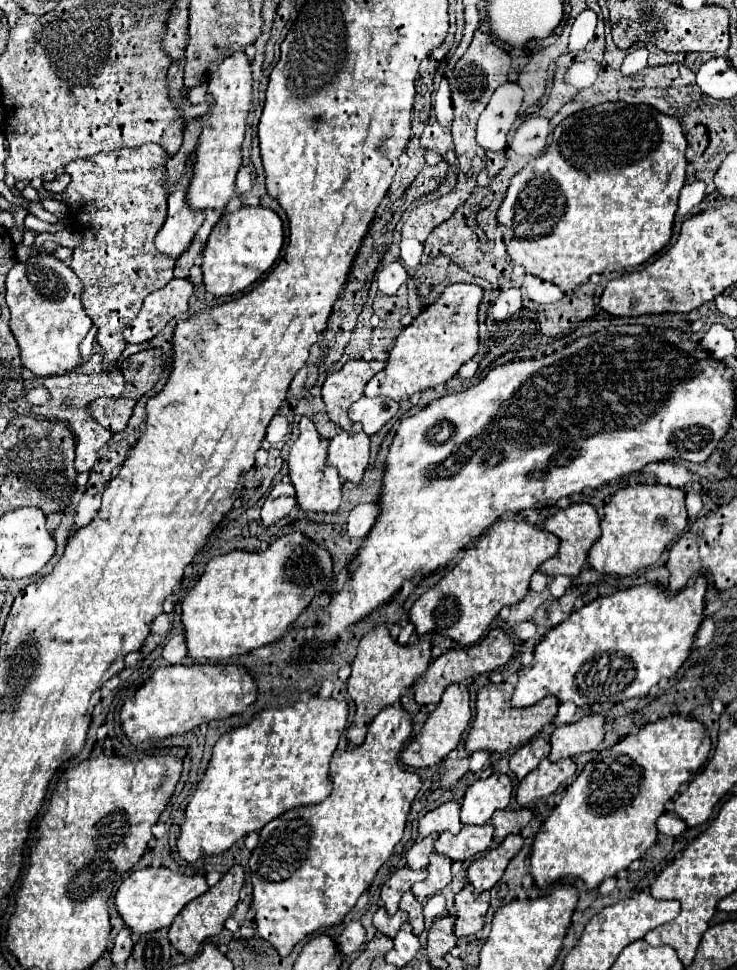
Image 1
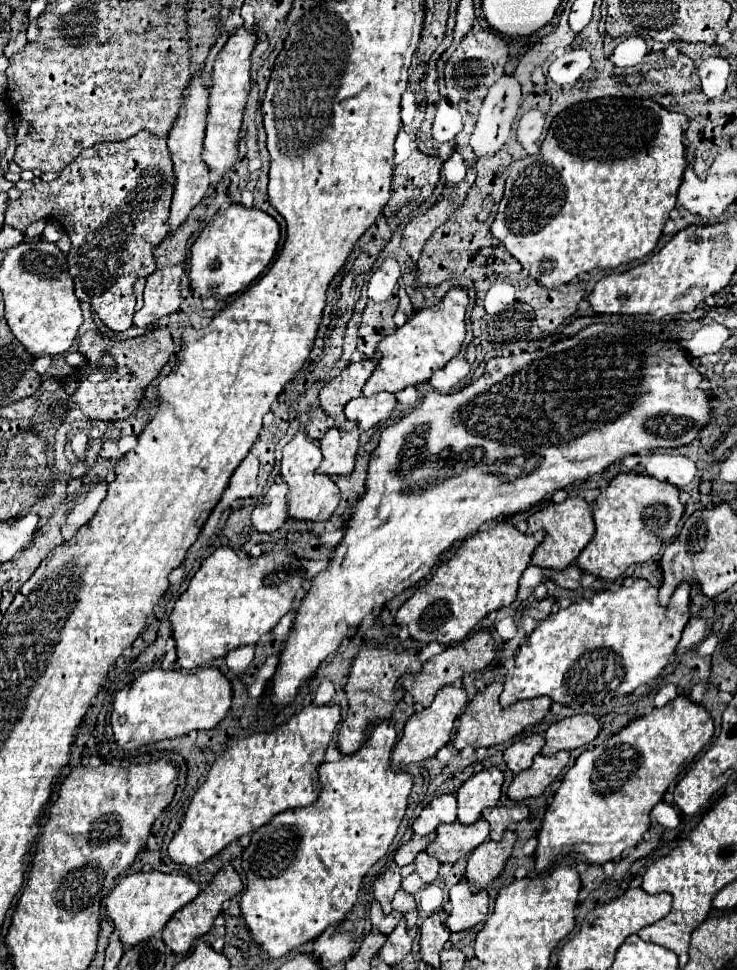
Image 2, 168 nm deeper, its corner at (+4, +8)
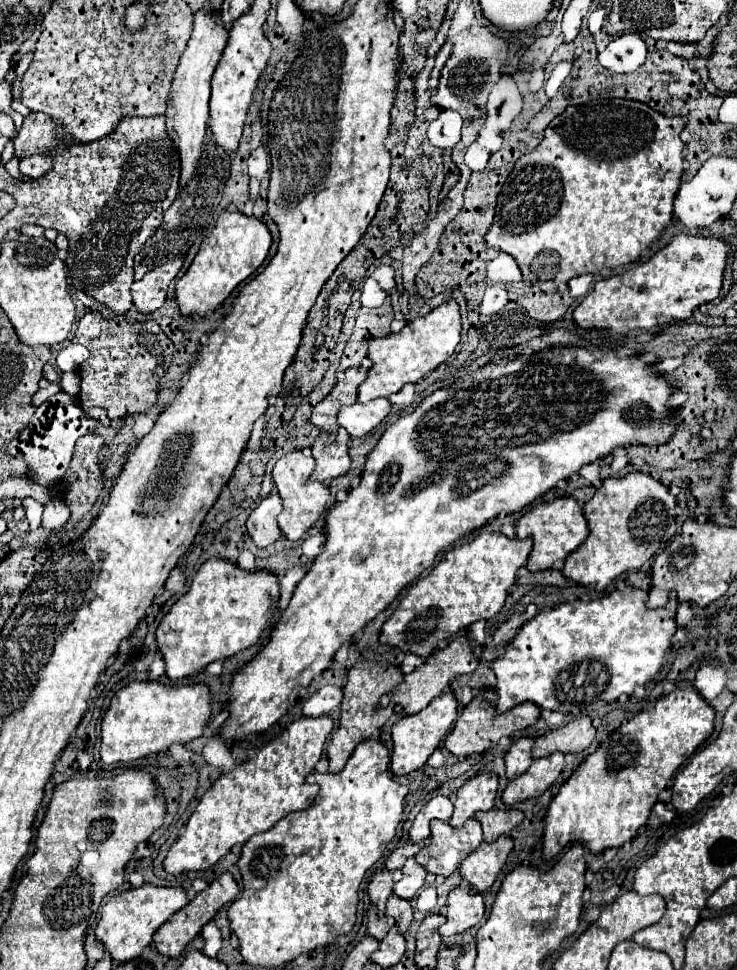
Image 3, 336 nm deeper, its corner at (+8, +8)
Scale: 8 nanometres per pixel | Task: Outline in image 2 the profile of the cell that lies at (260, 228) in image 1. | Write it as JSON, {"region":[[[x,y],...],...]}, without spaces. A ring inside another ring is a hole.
{"region":[[[231,205],[229,209],[219,211],[191,245],[189,281],[193,291],[197,291],[201,297],[215,299],[225,299],[239,293],[267,269],[279,237],[281,233],[277,221],[261,209]]]}

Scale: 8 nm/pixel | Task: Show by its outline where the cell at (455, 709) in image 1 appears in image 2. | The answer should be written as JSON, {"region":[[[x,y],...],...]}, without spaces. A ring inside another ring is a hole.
{"region":[[[447,685],[443,689],[439,689],[439,693],[435,695],[435,701],[415,713],[407,723],[405,723],[405,731],[403,731],[403,737],[399,739],[399,743],[395,745],[393,749],[393,755],[391,755],[391,761],[393,761],[393,767],[403,767],[403,765],[409,765],[409,763],[415,763],[415,761],[423,761],[423,759],[429,759],[429,757],[435,757],[435,753],[447,745],[449,737],[451,737],[451,731],[455,727],[455,721],[457,717],[461,715],[463,707],[467,703],[467,695],[465,695],[465,689],[463,687],[455,687],[455,685]]]}

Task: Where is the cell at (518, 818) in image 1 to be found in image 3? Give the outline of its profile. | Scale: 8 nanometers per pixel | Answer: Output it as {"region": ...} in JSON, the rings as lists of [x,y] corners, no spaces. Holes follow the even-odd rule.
{"region":[[[491,809],[491,811],[479,811],[475,813],[475,819],[483,827],[483,841],[493,843],[501,835],[509,835],[515,825],[523,821],[523,813],[519,809]]]}

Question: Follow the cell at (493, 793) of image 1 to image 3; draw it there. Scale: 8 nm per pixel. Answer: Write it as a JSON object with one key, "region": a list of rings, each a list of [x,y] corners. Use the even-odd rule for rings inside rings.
{"region":[[[489,771],[469,779],[455,795],[455,811],[449,823],[453,827],[461,827],[477,811],[489,811],[495,803],[497,787],[499,787],[497,775]]]}

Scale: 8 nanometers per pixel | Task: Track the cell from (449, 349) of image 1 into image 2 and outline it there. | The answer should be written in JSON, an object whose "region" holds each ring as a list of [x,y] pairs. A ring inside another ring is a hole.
{"region":[[[451,287],[447,295],[433,307],[421,309],[409,317],[409,321],[395,333],[387,335],[379,343],[381,359],[363,387],[363,395],[375,395],[379,391],[397,393],[409,385],[429,381],[437,369],[443,369],[459,351],[465,341],[465,311],[469,305],[467,291]]]}

